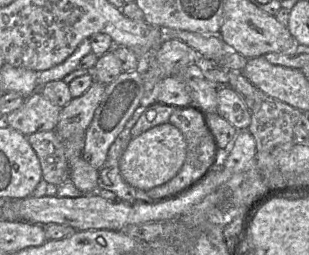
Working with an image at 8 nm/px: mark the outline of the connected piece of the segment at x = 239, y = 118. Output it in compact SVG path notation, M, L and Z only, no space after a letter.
M231 87L218 90L217 112L238 131L247 130L251 123L251 113L240 95Z

